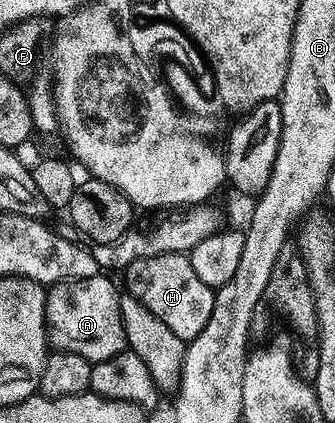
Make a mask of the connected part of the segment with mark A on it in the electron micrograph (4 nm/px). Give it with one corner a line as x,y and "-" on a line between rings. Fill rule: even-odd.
101,273
85,279
65,279
63,283
53,283
47,288
44,301
44,322
48,329
48,342
57,352
77,354
91,364
106,361
119,351
125,350
124,322
120,308
121,292
111,283
107,274

